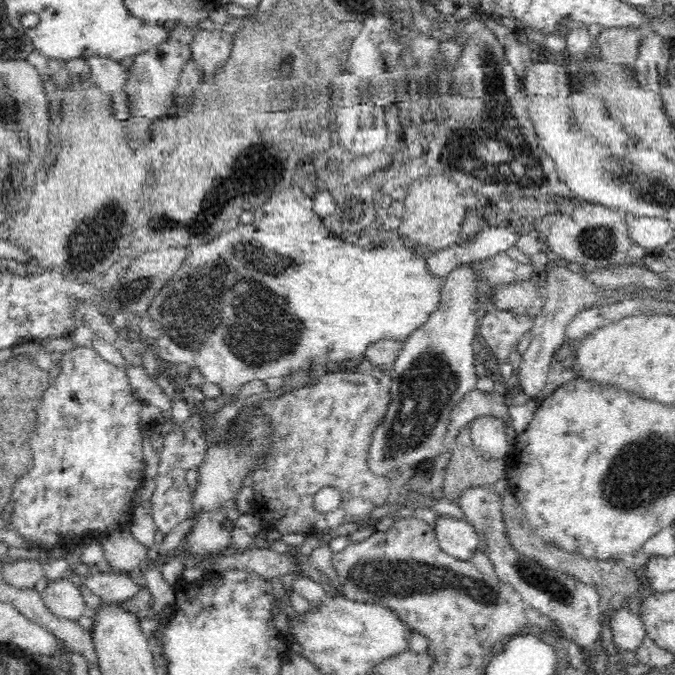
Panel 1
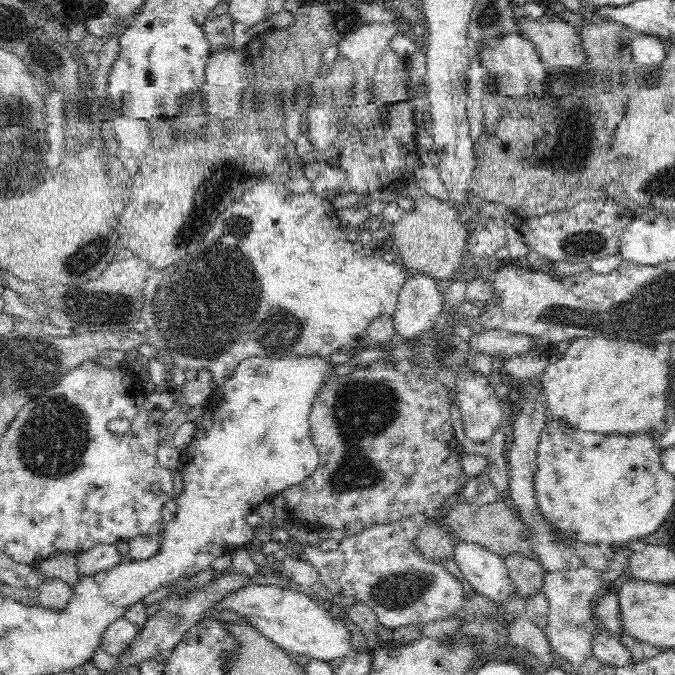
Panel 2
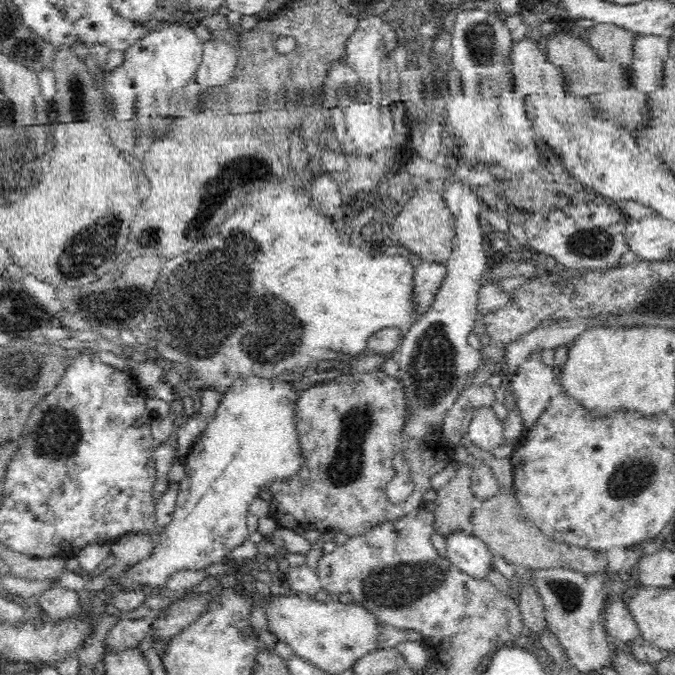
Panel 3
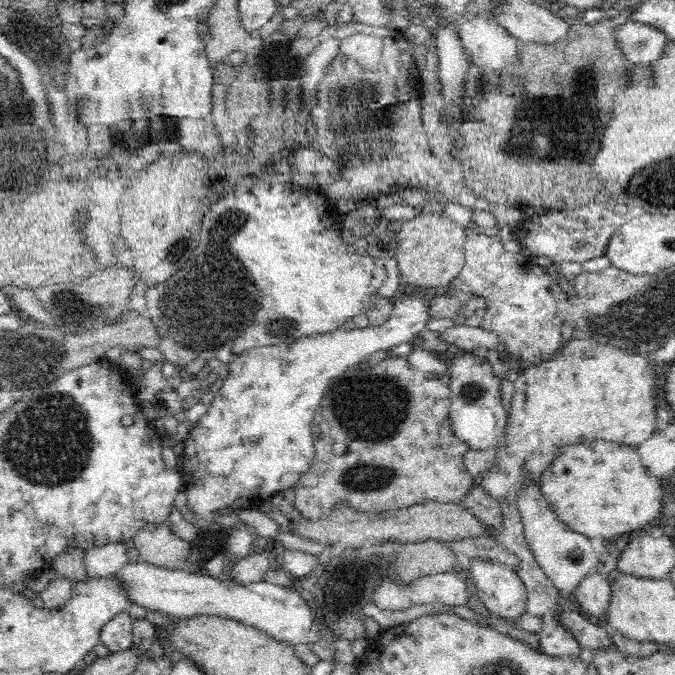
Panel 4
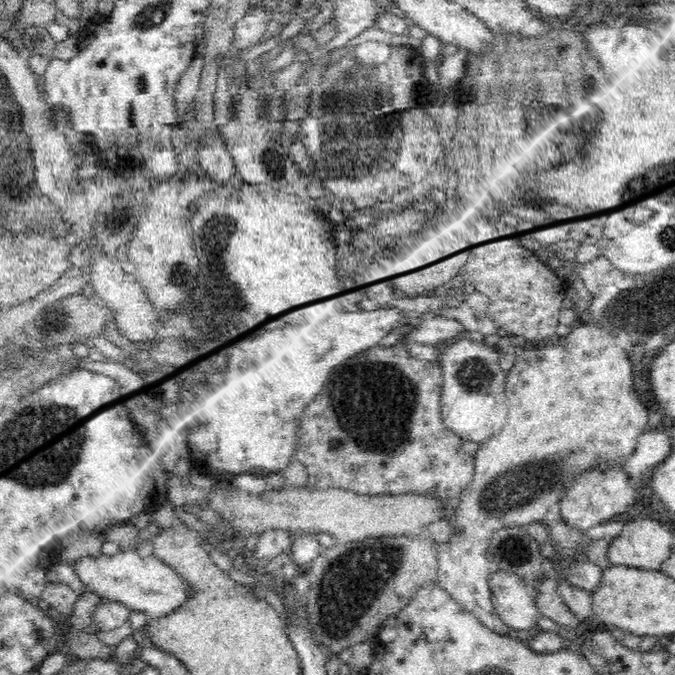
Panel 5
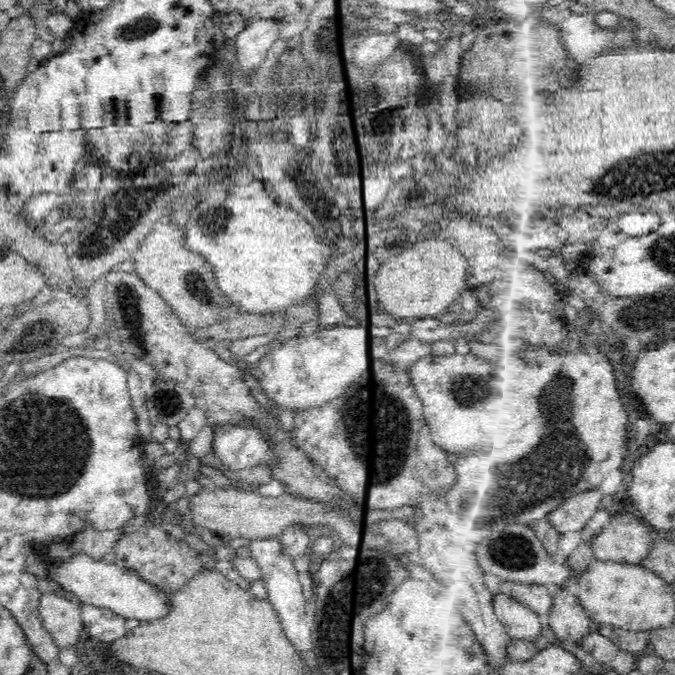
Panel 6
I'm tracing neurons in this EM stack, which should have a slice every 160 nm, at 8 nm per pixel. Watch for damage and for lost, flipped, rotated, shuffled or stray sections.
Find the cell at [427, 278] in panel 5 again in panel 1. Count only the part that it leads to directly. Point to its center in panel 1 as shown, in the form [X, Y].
[435, 208]

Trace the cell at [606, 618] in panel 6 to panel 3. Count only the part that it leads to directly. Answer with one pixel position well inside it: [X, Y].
[674, 620]

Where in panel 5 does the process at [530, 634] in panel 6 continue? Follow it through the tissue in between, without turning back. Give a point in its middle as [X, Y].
[515, 602]

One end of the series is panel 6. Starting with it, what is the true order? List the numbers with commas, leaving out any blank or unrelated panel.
6, 5, 4, 2, 3, 1

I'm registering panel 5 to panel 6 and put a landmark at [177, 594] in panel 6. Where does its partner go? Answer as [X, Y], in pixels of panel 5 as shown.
[173, 583]

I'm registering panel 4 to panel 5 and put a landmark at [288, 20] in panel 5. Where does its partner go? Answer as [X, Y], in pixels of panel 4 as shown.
[290, 14]

